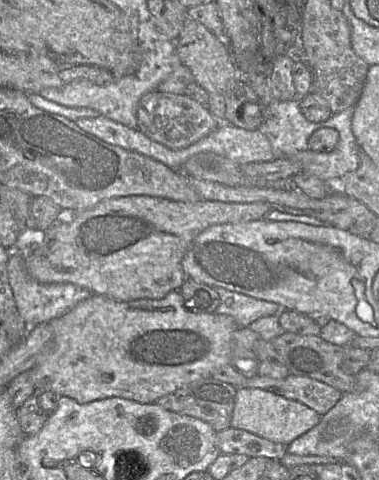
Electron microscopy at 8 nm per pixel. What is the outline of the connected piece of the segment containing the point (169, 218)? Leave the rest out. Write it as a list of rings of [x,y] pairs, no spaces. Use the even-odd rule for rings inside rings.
[[[146,195],[116,197],[80,212],[61,210],[59,218],[38,234],[31,246],[21,254],[31,276],[41,283],[73,283],[93,295],[104,295],[121,302],[161,299],[170,291],[178,290],[184,282],[186,275],[182,260],[200,232],[212,225],[260,220],[272,209],[263,202],[233,203],[201,199],[187,203]]]

